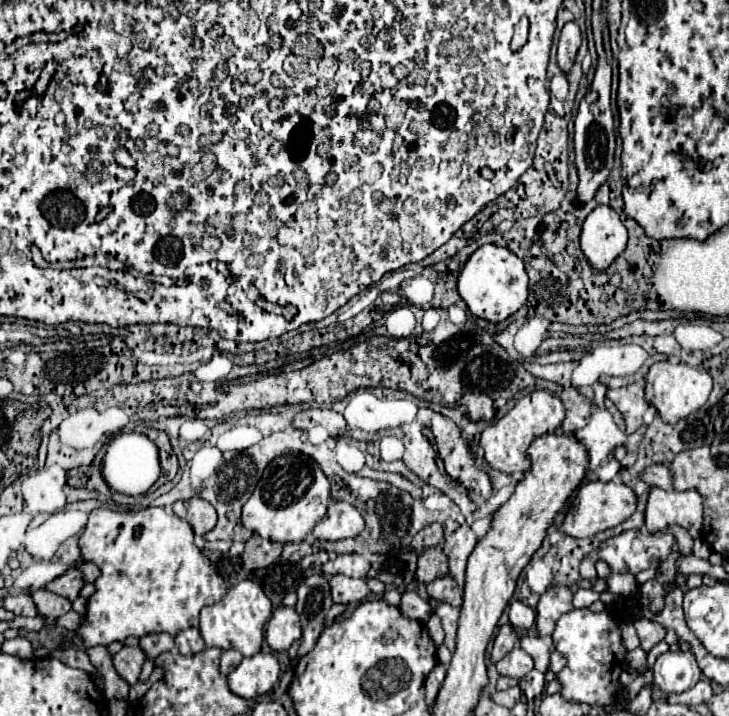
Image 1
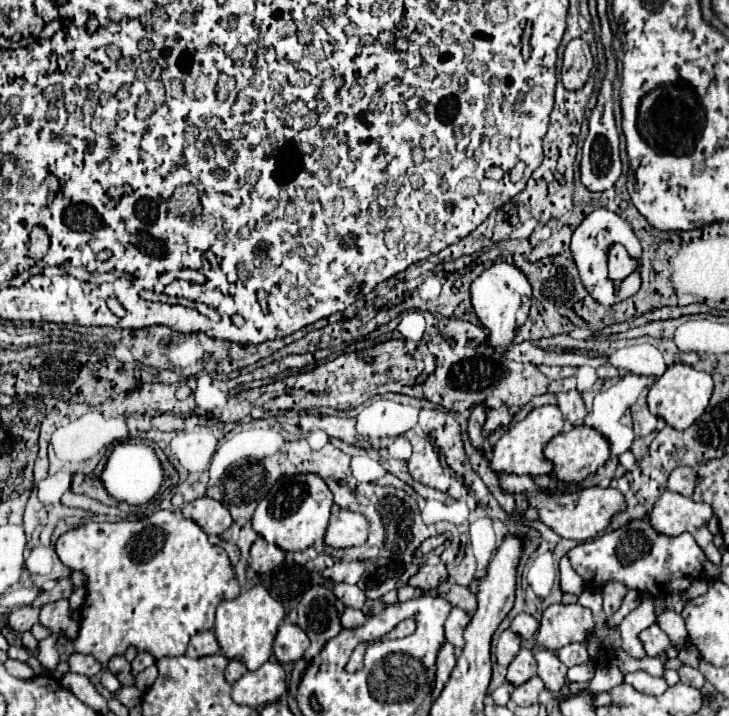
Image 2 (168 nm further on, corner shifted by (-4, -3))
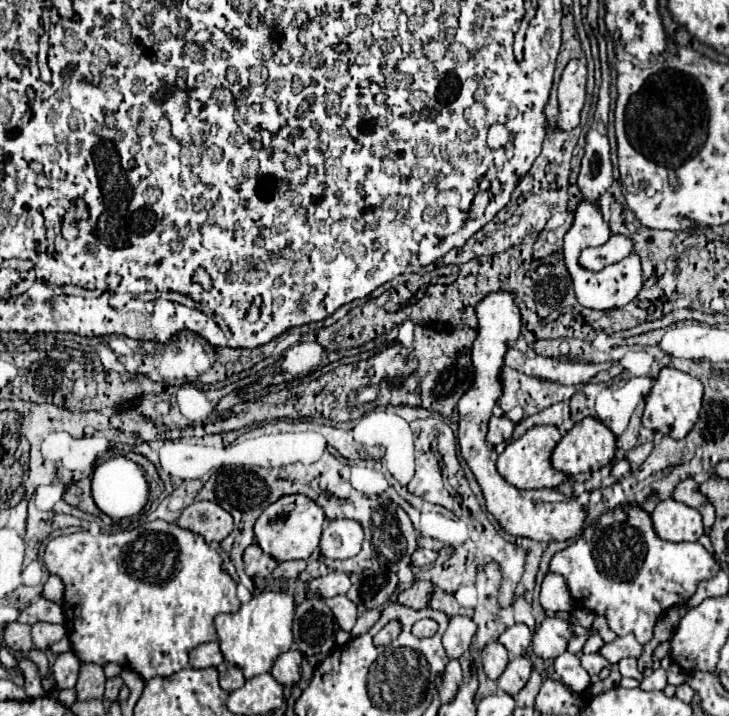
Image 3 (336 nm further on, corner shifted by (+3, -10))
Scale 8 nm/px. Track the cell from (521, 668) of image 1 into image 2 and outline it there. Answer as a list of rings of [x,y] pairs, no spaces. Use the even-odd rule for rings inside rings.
[[[520,649],[520,653],[514,657],[514,661],[508,667],[506,679],[518,687],[528,679],[532,679],[534,675],[536,675],[536,659],[528,649]]]

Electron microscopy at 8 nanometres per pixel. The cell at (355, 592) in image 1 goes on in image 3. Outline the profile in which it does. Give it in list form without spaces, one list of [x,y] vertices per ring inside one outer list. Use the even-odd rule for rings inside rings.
[[[333,596],[327,600],[327,606],[335,614],[339,628],[351,632],[351,628],[355,626],[355,620],[357,620],[357,606],[347,596]]]

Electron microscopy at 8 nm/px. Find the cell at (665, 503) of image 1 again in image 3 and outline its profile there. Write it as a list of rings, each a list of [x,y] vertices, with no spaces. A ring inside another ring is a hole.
[[[673,498],[661,500],[655,506],[651,518],[659,538],[669,542],[695,542],[703,534],[699,510]]]

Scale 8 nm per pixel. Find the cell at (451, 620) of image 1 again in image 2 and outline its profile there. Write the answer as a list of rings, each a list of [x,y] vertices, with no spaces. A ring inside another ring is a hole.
[[[452,607],[450,615],[446,619],[446,641],[452,643],[454,647],[462,647],[464,645],[462,631],[468,625],[468,621],[470,621],[470,613],[466,613],[458,607]]]

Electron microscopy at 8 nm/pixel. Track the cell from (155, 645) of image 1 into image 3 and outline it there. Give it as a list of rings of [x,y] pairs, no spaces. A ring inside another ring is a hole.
[[[117,676],[117,678],[111,678],[111,680],[107,680],[105,682],[105,698],[107,700],[117,700],[117,696],[119,696],[119,688],[123,686],[123,680]]]

